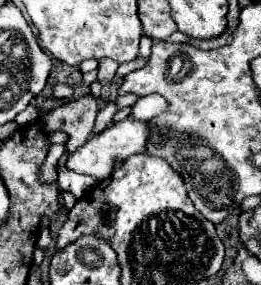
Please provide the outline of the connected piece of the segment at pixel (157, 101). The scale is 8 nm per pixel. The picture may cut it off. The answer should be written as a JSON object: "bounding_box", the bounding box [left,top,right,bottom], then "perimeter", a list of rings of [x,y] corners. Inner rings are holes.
{"bounding_box":[130,94,168,120],"perimeter":[[[150,94],[150,96],[140,98],[140,100],[132,106],[130,118],[132,118],[132,120],[150,120],[152,116],[162,114],[166,108],[168,108],[168,102],[166,102],[162,96]]]}

